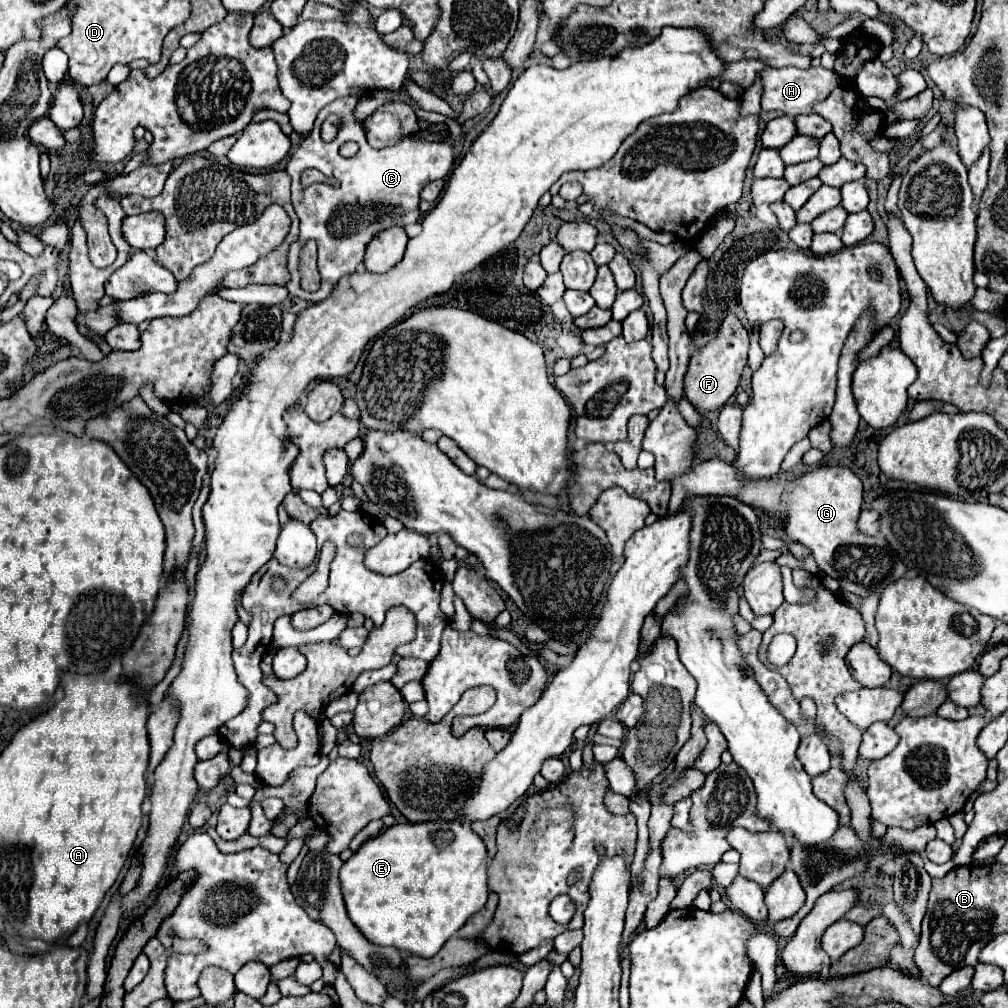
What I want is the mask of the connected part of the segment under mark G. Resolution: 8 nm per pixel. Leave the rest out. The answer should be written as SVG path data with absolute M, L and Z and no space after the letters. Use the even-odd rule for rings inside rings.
M713 457L709 461L697 463L685 477L675 481L669 509L665 517L677 513L685 495L729 495L747 503L751 507L773 513L779 519L779 507L783 509L783 531L789 541L805 545L817 563L817 567L841 581L841 589L855 595L869 595L883 589L885 585L897 581L905 575L905 565L889 553L889 545L881 535L865 537L857 531L857 517L861 507L863 485L859 477L843 465L821 465L813 471L803 473L791 481L773 481L773 479L741 479L733 465ZM877 547L877 549L871 549ZM847 569L847 573L839 573ZM851 571L851 573L849 573Z

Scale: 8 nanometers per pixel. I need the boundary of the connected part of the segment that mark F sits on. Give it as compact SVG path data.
M725 315L717 335L699 351L693 353L687 375L685 375L685 395L701 411L713 411L723 407L727 399L739 387L743 369L747 367L749 351L749 333L735 315Z

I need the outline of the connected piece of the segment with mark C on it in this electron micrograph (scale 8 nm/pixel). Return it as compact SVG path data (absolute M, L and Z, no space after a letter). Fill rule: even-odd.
M343 97L333 101L333 105L321 109L313 131L301 141L301 145L287 163L287 173L291 177L291 201L301 221L299 241L291 243L287 255L287 269L291 273L291 281L287 283L287 289L289 295L301 297L311 303L325 299L343 275L357 271L357 265L363 261L365 247L371 241L371 237L377 235L377 231L383 231L391 225L405 227L409 223L417 223L421 217L419 191L427 185L427 181L431 183L435 179L445 179L453 169L453 145L449 143L423 143L423 141L415 141L413 137L407 137L399 141L395 147L371 149L365 139L365 131L361 123L353 119L355 105L357 105L357 97ZM329 115L339 115L341 127L337 137L331 143L325 143L321 139L321 123ZM345 141L355 141L359 145L357 155L353 155L351 159L339 155L339 147ZM305 169L319 169L327 177L325 183L313 183L309 187L303 187L301 173ZM347 205L359 207L359 215L363 215L363 221L359 223L357 231L347 231ZM307 239L315 239L319 251L317 267L321 273L321 287L315 293L307 293L299 285L297 259L301 245Z

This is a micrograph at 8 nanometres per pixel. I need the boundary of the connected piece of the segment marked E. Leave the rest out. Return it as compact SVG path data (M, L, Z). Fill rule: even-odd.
M457 821L397 823L365 841L353 857L343 863L339 879L343 901L353 925L375 945L391 945L403 953L433 957L465 921L487 901L487 849L477 833Z

